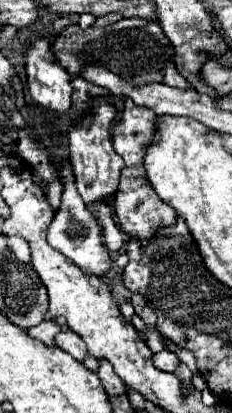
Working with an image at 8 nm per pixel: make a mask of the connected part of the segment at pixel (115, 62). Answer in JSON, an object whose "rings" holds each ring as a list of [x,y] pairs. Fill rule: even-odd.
{"rings":[[[124,18],[106,28],[78,28],[78,24],[70,24],[66,32],[60,32],[54,40],[56,60],[74,76],[80,74],[82,62],[110,68],[112,72],[132,78],[144,72],[158,72],[164,70],[170,62],[174,62],[174,48],[166,34],[162,32],[156,20],[142,20],[142,18]]]}

